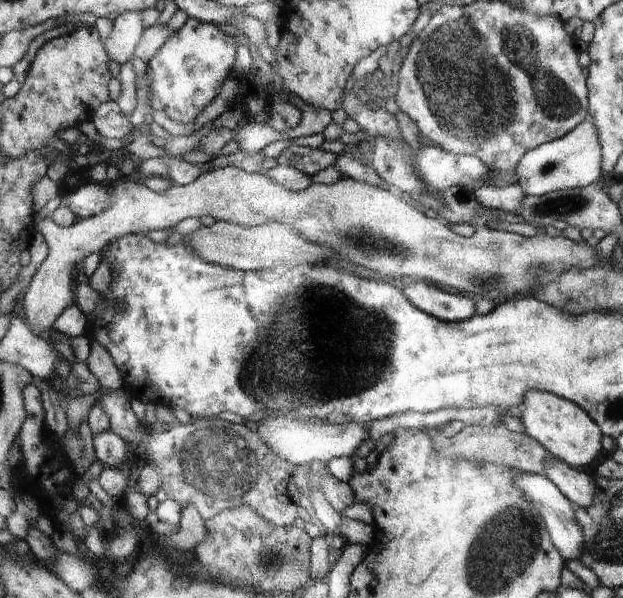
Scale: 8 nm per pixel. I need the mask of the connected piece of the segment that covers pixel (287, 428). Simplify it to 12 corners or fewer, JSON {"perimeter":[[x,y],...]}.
{"perimeter":[[273,415],[257,431],[298,466],[353,457],[371,438],[337,425]]}

